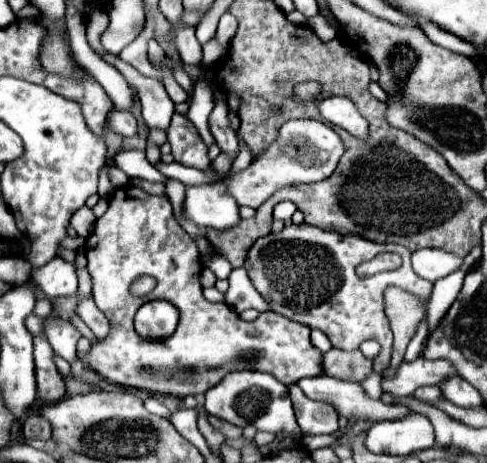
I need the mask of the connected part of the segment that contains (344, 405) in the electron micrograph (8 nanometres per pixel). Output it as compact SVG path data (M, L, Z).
M328 375L322 377L310 377L310 379L300 379L298 387L304 391L304 395L308 399L314 401L324 401L324 403L332 403L332 407L336 407L340 417L346 417L348 421L368 421L368 423L380 423L380 421L390 421L390 419L402 419L410 413L408 407L404 405L386 405L382 401L370 399L366 395L366 391L360 387L360 383L350 383L350 381L340 381L340 379L332 379Z

